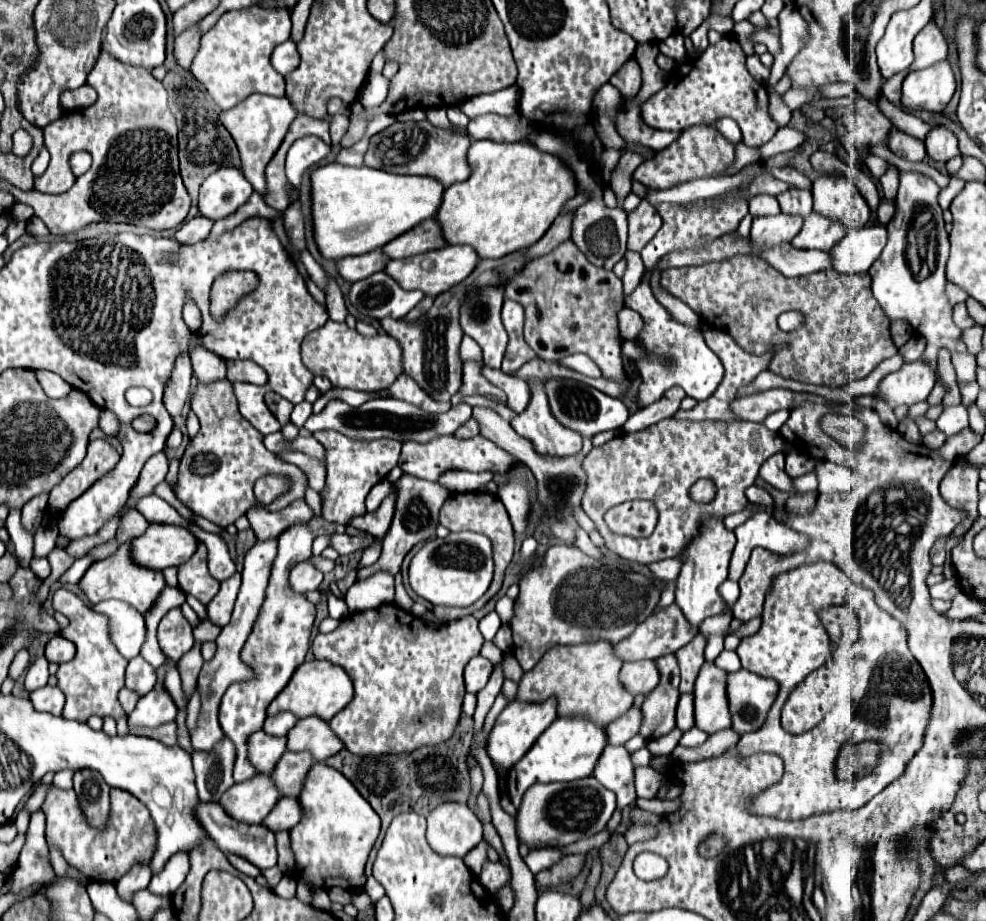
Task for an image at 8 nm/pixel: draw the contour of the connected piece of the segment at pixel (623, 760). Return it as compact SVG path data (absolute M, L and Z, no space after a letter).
M605 746L605 754L601 754L593 776L611 792L617 794L617 806L625 808L629 806L635 796L635 784L633 784L633 772L635 766L631 762L629 752L625 746Z

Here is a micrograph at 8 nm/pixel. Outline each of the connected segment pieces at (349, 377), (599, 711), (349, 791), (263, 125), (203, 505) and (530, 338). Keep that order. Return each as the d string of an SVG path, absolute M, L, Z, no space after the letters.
M327 320L325 326L303 338L301 358L313 376L325 376L337 388L353 388L367 392L383 390L389 388L395 382L397 374L403 372L401 346L393 336L381 332L373 338L365 338L357 330L347 328L345 322L333 320Z
M603 640L577 646L557 646L551 648L533 670L523 674L515 700L545 702L549 696L555 696L557 716L581 714L599 726L607 726L609 722L623 716L633 704L633 694L629 694L619 684L621 666L623 662L613 654L613 644Z
M313 764L311 770L305 776L303 790L297 796L301 806L301 822L289 830L291 834L291 848L297 860L297 870L307 880L307 884L299 884L297 898L305 904L311 904L311 888L333 888L339 886L343 890L357 890L365 884L365 864L367 856L379 836L381 820L375 814L375 810L369 806L369 802L357 792L357 788L335 768L329 768L325 764Z
M251 94L231 110L225 110L219 114L219 122L229 130L229 134L233 136L239 148L241 162L243 162L241 170L245 178L253 184L253 190L257 190L261 196L265 194L265 164L273 158L277 148L281 146L287 134L287 128L295 120L295 116L297 112L285 96L277 98L277 96L265 96L265 94Z
M223 378L209 384L197 384L191 394L191 410L199 416L201 428L195 438L189 440L189 446L179 464L177 492L175 496L197 516L203 516L211 522L221 522L221 526L233 524L239 516L245 516L251 508L257 506L253 496L253 484L263 474L285 474L293 478L293 488L266 507L271 512L287 508L291 502L301 500L307 490L307 478L295 464L281 460L279 454L273 454L263 444L263 434L249 426L237 410L237 400L233 394L233 384Z
M571 238L547 256L527 262L525 270L505 286L505 296L523 304L525 342L539 358L559 362L569 354L583 352L601 368L605 378L623 386L629 384L617 328L617 314L623 308L623 284L611 270L593 266L573 246Z

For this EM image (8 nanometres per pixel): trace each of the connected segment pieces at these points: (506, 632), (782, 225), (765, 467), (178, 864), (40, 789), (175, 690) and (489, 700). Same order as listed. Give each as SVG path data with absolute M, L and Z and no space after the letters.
M503 624L503 626L499 628L499 632L497 632L495 638L493 638L493 644L495 644L499 650L503 650L503 652L507 652L507 650L511 648L511 628L509 628L509 624Z
M779 212L775 216L757 216L753 218L751 236L759 246L777 246L781 242L791 242L791 238L801 230L803 216Z
M781 452L773 454L771 458L765 460L765 464L761 464L759 476L761 476L765 482L773 484L775 488L779 488L779 490L783 490L783 492L793 492L791 478L789 478L789 476L785 474L785 470L783 470L783 460L785 460L785 454L781 454Z
M173 854L165 868L151 878L149 890L157 894L173 894L189 872L189 854Z
M39 784L39 786L35 788L35 792L29 796L29 800L27 800L25 808L27 808L29 812L39 810L39 808L41 808L41 804L43 804L43 800L45 800L45 794L49 792L49 788L51 788L51 784Z
M167 668L169 672L165 674L165 688L169 688L167 692L173 696L175 704L179 708L183 708L183 690L181 690L181 678L179 678L179 672L175 668Z
M499 664L499 666L493 670L487 686L477 692L477 710L475 710L475 714L473 714L473 718L475 718L475 730L481 730L483 720L485 720L485 716L487 716L489 708L493 706L495 696L499 694L501 686L503 686L503 670L501 670L501 664Z

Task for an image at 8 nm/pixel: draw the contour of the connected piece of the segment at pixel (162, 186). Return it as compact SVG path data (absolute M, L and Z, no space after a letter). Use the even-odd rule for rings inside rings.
M105 50L89 72L87 84L95 90L99 86L97 102L83 110L63 112L59 120L43 128L51 162L41 176L35 176L39 192L12 188L15 202L29 204L53 236L65 237L95 222L127 222L127 218L129 224L157 232L179 226L189 212L191 198L179 174L177 122L167 108L163 84L149 70L123 64ZM79 150L93 156L93 166L76 180L69 158Z

